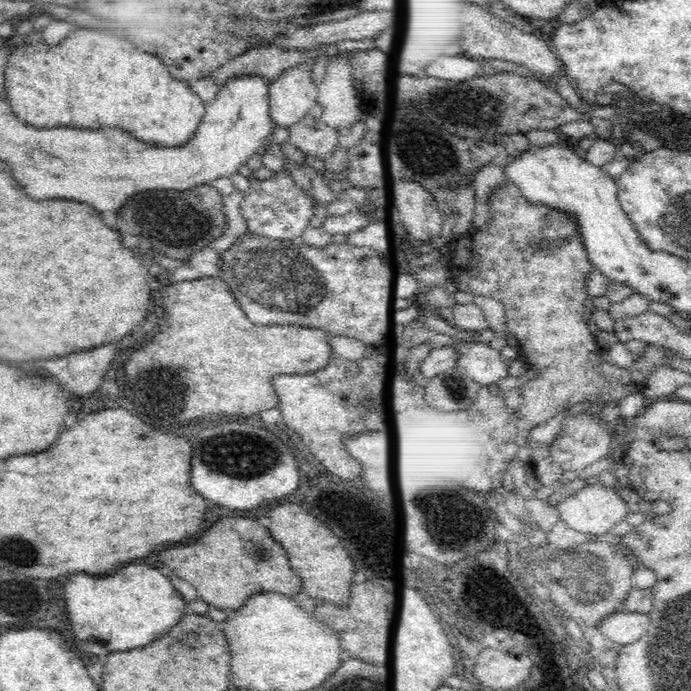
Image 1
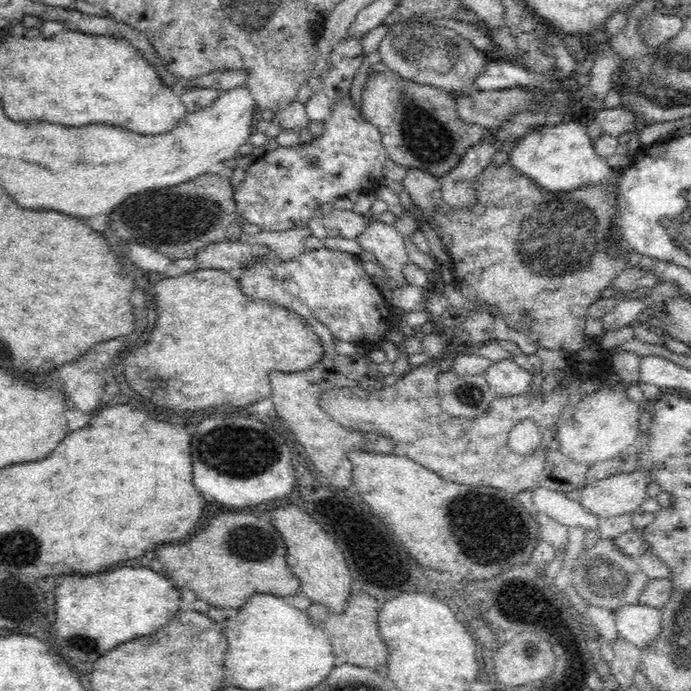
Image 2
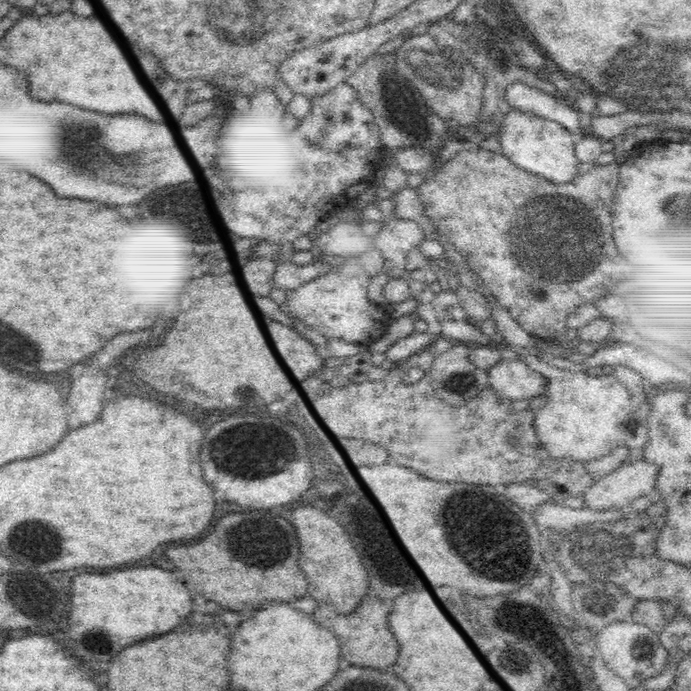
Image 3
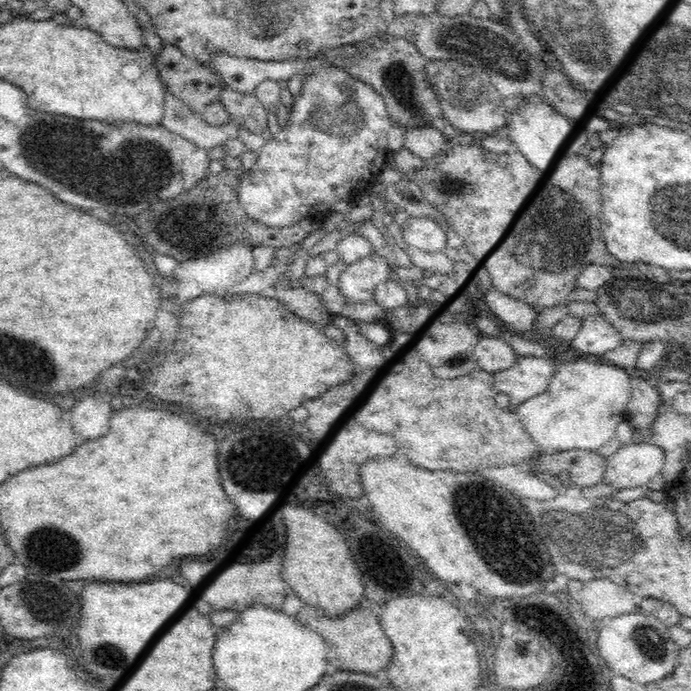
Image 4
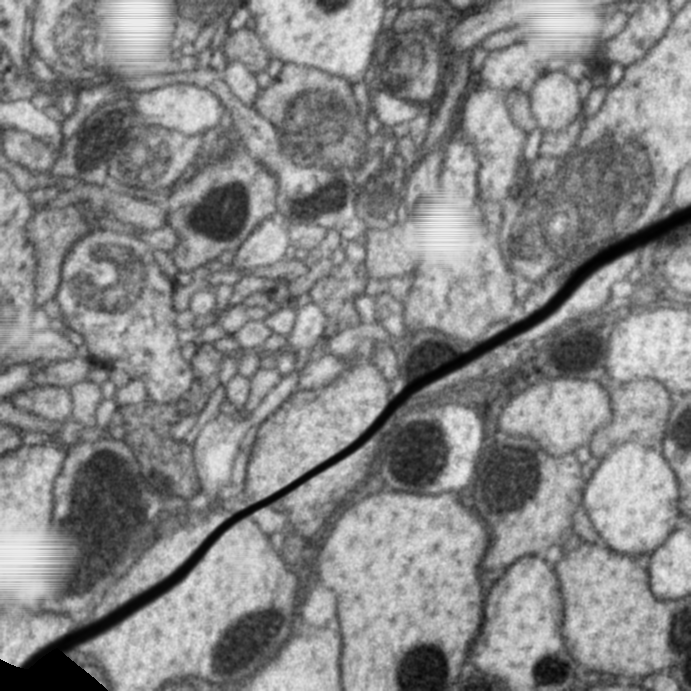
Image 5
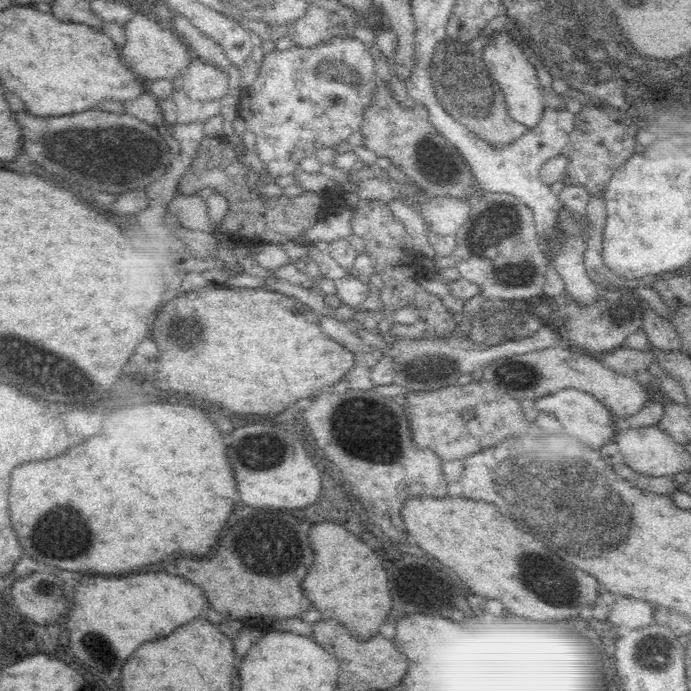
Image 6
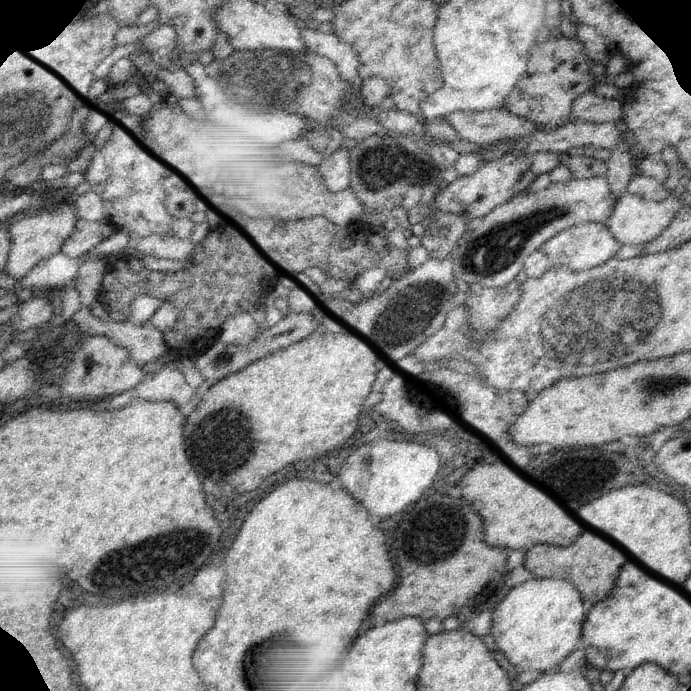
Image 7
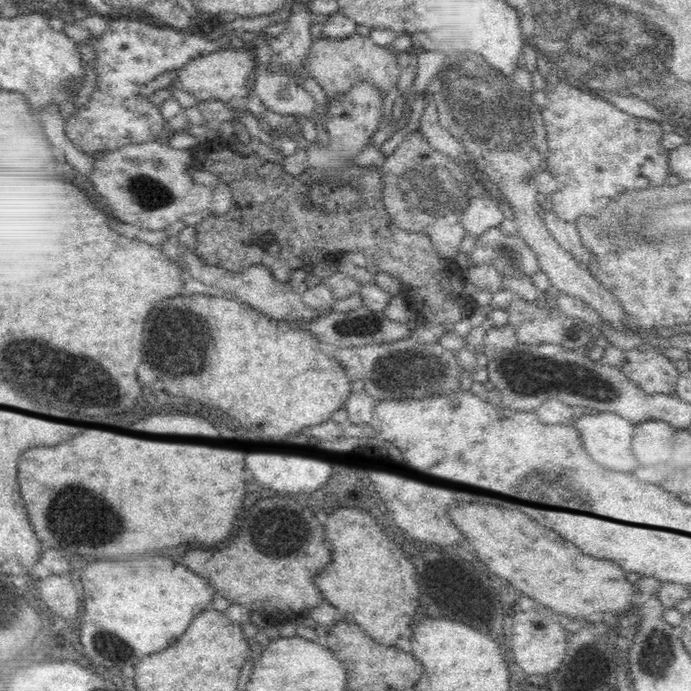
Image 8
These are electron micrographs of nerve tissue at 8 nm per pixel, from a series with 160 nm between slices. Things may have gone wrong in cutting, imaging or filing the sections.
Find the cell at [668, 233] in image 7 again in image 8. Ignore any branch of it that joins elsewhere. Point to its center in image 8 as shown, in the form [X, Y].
[689, 482]

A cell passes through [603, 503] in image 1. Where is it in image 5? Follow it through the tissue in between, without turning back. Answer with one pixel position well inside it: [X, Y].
[555, 100]

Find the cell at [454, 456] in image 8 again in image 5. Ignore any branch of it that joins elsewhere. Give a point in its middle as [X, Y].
[625, 165]

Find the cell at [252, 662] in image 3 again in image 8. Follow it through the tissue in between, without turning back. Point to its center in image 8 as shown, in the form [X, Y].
[294, 682]

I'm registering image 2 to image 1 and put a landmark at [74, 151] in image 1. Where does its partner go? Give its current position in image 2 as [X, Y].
[60, 156]

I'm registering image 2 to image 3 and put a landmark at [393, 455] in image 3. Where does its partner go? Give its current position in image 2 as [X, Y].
[405, 458]

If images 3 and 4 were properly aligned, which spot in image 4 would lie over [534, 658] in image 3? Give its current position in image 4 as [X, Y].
[540, 647]

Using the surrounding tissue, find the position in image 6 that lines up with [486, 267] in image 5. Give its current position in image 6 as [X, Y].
[474, 444]

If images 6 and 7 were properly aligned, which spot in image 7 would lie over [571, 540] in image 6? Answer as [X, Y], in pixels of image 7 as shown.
[638, 343]

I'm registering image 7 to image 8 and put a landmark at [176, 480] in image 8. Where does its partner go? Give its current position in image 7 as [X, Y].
[327, 567]

